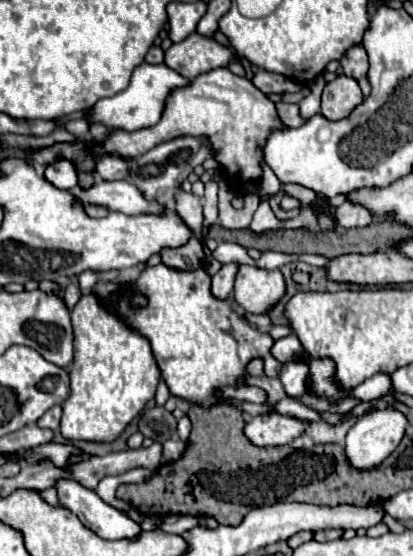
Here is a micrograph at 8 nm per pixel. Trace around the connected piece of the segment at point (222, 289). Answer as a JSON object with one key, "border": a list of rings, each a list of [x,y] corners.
{"border":[[[229,262],[221,266],[221,270],[213,276],[213,286],[211,286],[211,292],[215,294],[215,298],[225,300],[233,292],[233,282],[235,282],[237,272],[239,272],[237,262]]]}

